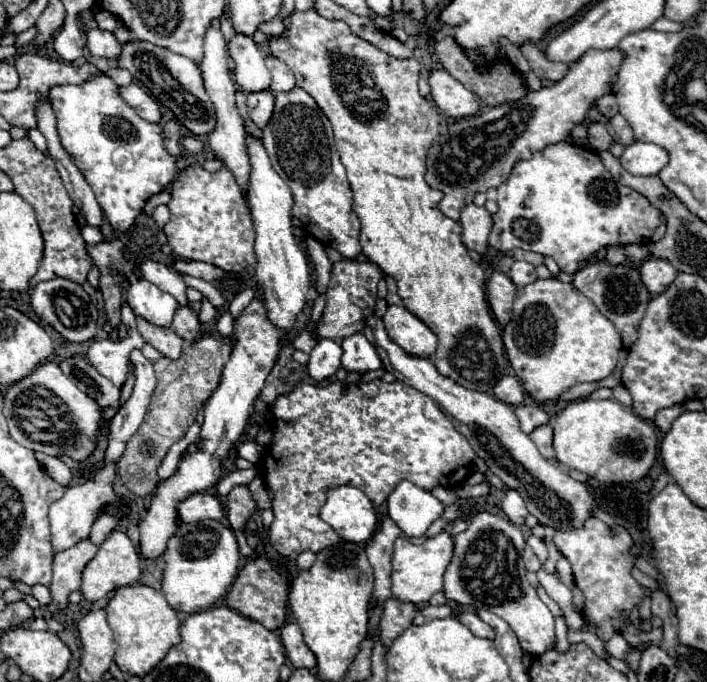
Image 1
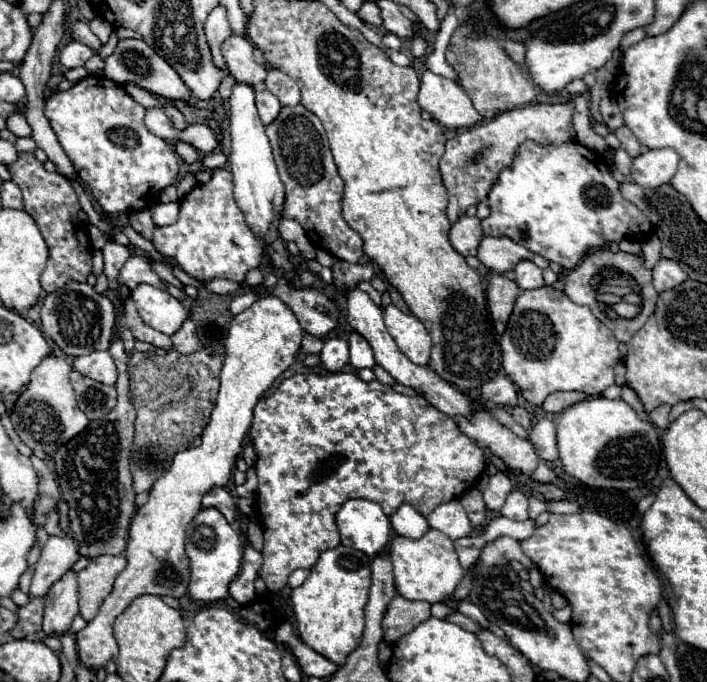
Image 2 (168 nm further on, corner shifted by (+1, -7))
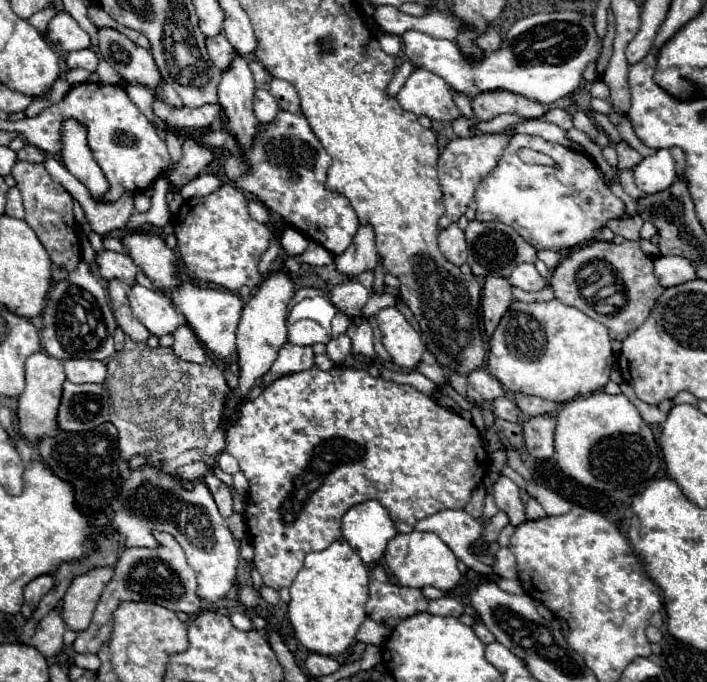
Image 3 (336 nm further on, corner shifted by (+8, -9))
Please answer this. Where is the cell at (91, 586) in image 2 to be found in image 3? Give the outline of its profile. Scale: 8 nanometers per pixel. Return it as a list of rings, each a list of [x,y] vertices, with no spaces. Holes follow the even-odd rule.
[[[96,568],[72,580],[62,604],[62,618],[70,630],[80,632],[88,628],[96,602],[104,586],[110,582],[112,574],[112,568]]]

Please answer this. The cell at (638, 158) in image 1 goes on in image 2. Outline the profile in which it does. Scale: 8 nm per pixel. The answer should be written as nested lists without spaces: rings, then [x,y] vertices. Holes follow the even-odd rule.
[[[673,148],[647,150],[633,160],[631,180],[645,188],[663,186],[675,176],[677,164],[679,164],[679,154]]]

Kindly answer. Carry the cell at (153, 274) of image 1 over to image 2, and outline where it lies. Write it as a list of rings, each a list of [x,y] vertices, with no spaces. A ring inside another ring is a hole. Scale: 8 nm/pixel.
[[[131,256],[123,264],[123,268],[119,270],[117,282],[127,286],[129,290],[133,290],[137,284],[151,284],[151,286],[163,288],[161,278],[149,268],[149,262],[145,258],[141,258],[141,256]]]

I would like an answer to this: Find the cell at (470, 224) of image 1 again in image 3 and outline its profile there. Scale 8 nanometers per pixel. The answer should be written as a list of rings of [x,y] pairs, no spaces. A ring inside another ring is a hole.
[[[452,224],[440,232],[438,246],[452,264],[460,266],[466,262],[466,238],[464,232],[458,228],[458,224]]]

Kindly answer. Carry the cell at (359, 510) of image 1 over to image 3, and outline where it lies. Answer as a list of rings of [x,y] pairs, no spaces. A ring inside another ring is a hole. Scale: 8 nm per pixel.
[[[366,500],[352,506],[342,516],[342,538],[366,562],[378,562],[390,538],[396,536],[394,522],[378,500]]]

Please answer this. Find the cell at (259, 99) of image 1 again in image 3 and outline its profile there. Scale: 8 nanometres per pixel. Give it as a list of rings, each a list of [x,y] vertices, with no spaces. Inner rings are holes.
[[[258,88],[256,96],[254,96],[254,114],[256,118],[264,124],[264,122],[272,122],[272,118],[276,118],[278,114],[278,102],[270,96],[268,90]]]

